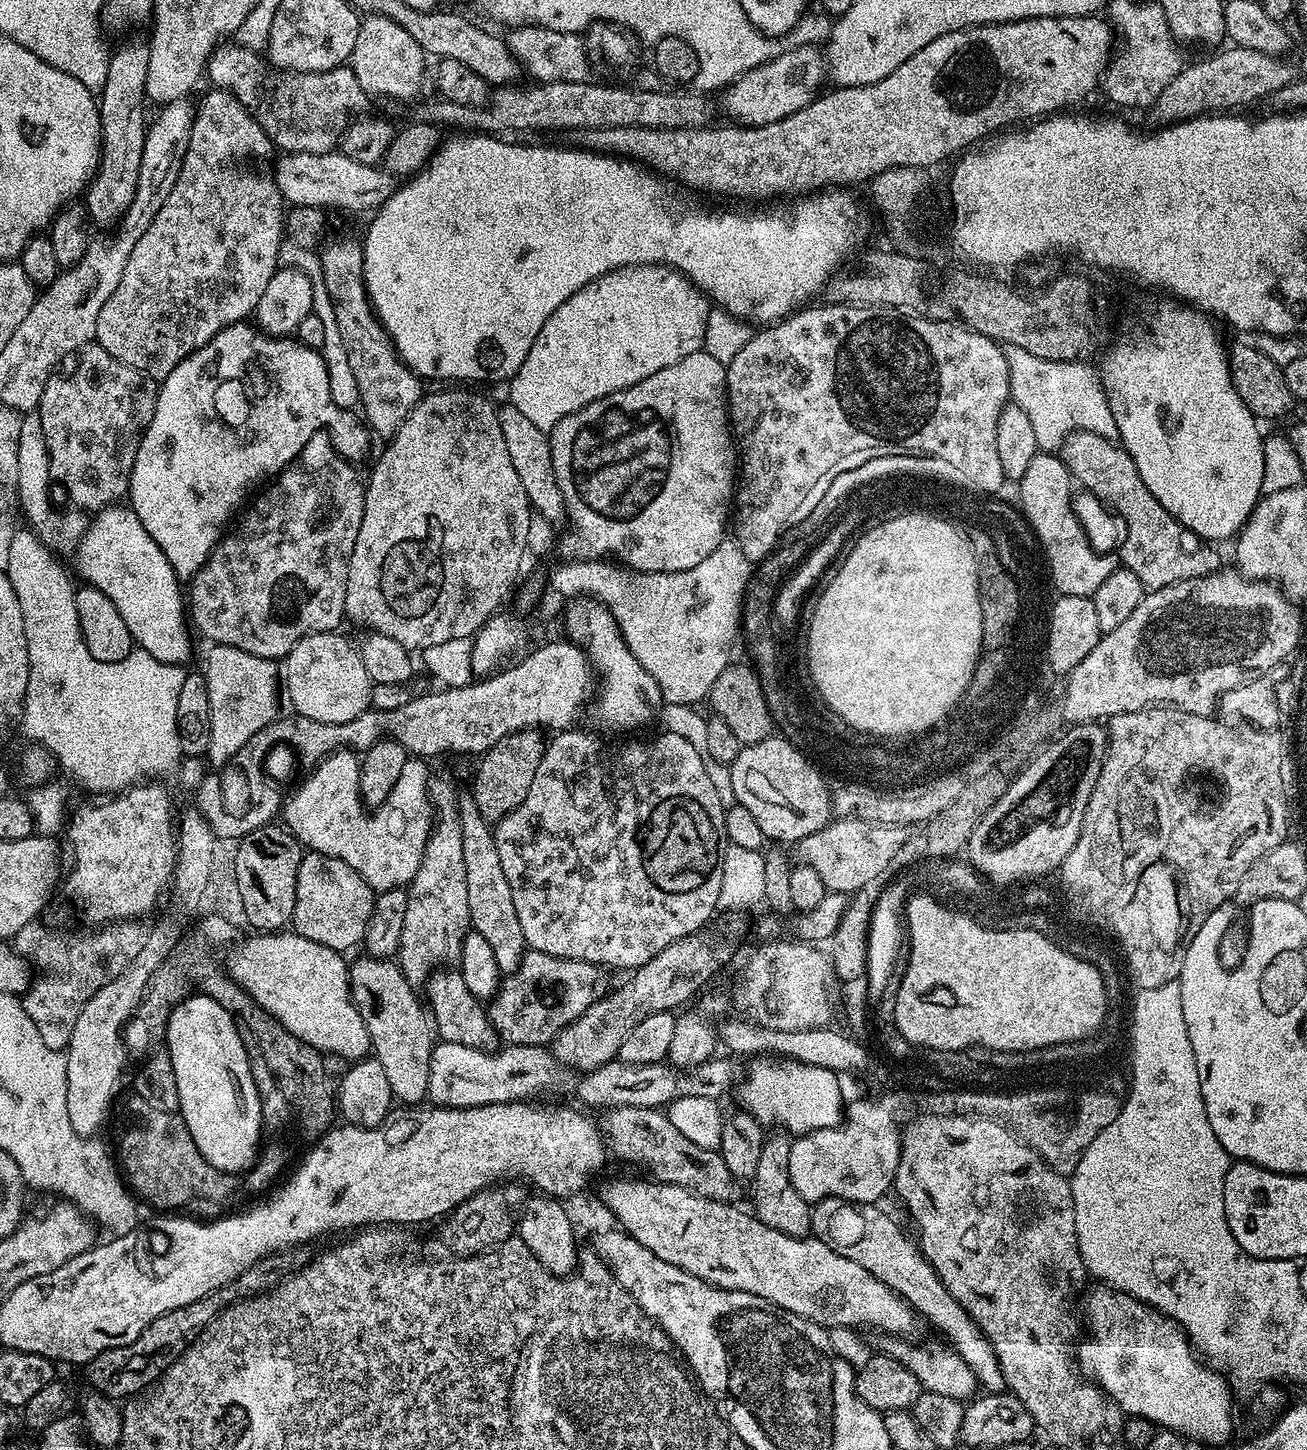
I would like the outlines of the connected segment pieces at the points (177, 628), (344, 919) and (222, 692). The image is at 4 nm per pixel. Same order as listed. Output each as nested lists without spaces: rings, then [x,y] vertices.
[[[131,507],[102,508],[91,520],[92,525],[85,527],[74,548],[75,575],[80,575],[85,585],[102,590],[118,606],[118,614],[122,614],[122,622],[126,622],[139,651],[158,658],[158,662],[187,665],[193,633],[186,615],[186,596],[180,593],[182,580],[171,568],[166,554],[146,534],[146,526],[138,522]]]
[[[308,850],[298,866],[298,890],[290,924],[302,938],[310,938],[310,942],[330,946],[330,950],[344,954],[347,948],[355,944],[357,947],[363,941],[372,917],[373,899],[372,887],[358,870],[338,858]]]
[[[215,644],[209,647],[203,674],[210,701],[211,744],[207,763],[221,768],[251,740],[256,732],[277,719],[280,695],[280,668],[270,659],[258,658],[237,647]]]

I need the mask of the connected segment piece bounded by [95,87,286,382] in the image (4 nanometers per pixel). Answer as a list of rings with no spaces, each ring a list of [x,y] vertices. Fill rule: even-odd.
[[[213,87],[201,98],[200,104],[195,105],[196,116],[192,120],[192,134],[190,146],[184,155],[182,170],[178,174],[178,182],[174,182],[174,190],[170,190],[170,198],[162,205],[162,210],[150,222],[150,230],[134,242],[134,250],[130,250],[130,258],[126,258],[126,270],[122,270],[122,282],[118,282],[118,290],[106,298],[106,306],[102,306],[98,314],[98,326],[96,327],[95,343],[100,345],[106,354],[118,358],[118,362],[126,362],[126,366],[134,366],[145,376],[155,378],[162,382],[191,352],[197,352],[206,342],[210,342],[224,328],[231,324],[238,324],[247,321],[253,315],[262,298],[266,294],[266,285],[270,278],[274,278],[280,260],[280,243],[285,243],[284,220],[286,213],[286,201],[276,189],[276,181],[271,175],[263,176],[260,172],[251,172],[244,168],[244,160],[251,156],[268,156],[274,152],[272,139],[266,134],[266,130],[249,109],[244,107],[233,92],[225,92],[223,88]]]

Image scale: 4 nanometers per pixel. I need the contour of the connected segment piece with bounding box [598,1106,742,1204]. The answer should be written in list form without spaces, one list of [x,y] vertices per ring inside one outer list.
[[[622,1106],[607,1109],[601,1116],[604,1117],[599,1117],[598,1127],[607,1151],[636,1168],[645,1168],[653,1181],[682,1186],[695,1196],[722,1204],[732,1204],[739,1198],[741,1181],[730,1174],[719,1151],[694,1146],[694,1142],[674,1130],[670,1118],[661,1109]]]

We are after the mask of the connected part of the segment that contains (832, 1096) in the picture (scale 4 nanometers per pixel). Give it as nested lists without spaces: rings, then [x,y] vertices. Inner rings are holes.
[[[760,1054],[755,1058],[749,1059],[748,1077],[739,1085],[740,1100],[743,1111],[752,1115],[755,1120],[760,1121],[765,1126],[777,1124],[777,1129],[783,1130],[788,1134],[803,1134],[813,1132],[819,1128],[827,1128],[837,1123],[838,1117],[845,1111],[846,1099],[840,1092],[836,1092],[836,1085],[839,1084],[841,1077],[832,1075],[825,1068],[803,1064],[797,1060],[787,1058],[777,1058],[772,1054]]]

